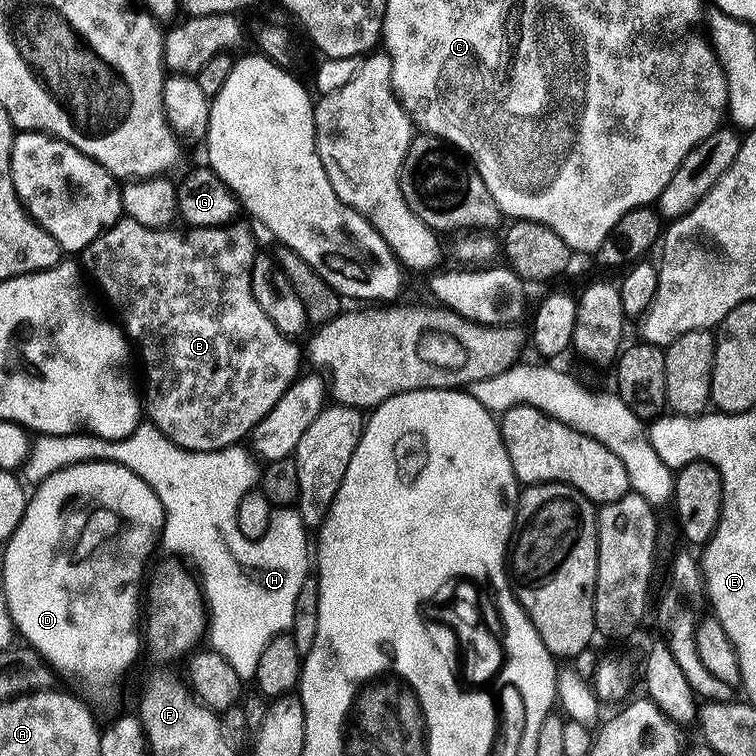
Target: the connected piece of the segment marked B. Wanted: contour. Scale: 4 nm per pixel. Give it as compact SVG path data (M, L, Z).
M121 218L115 226L112 227L108 232L101 234L94 243L89 246L87 250L82 254L82 268L85 273L88 272L92 275L92 280L97 284L98 287L104 291L104 296L106 299L112 303L112 308L117 312L120 317L118 317L119 323L122 325L129 341L134 345L135 351L138 353L138 356L141 356L144 359L144 384L142 388L142 396L146 401L146 416L150 421L153 428L162 430L162 434L166 434L166 438L170 442L174 442L182 450L187 452L228 452L232 450L232 447L235 444L240 444L251 437L252 431L257 428L263 420L270 414L270 410L274 410L274 406L278 406L278 402L282 402L282 398L286 394L286 390L290 390L290 386L296 383L297 380L301 379L302 371L300 372L300 367L303 364L306 364L306 356L302 351L301 345L300 348L295 339L286 334L282 334L282 330L278 330L278 326L274 326L274 322L270 322L270 318L266 318L265 311L262 310L262 306L258 306L258 298L254 298L254 286L252 285L252 271L256 265L256 257L258 255L258 249L256 249L256 236L247 228L243 222L237 222L234 224L227 224L224 228L194 228L191 230L183 230L184 232L176 232L172 228L147 228L142 226L142 222L134 222L127 218Z

